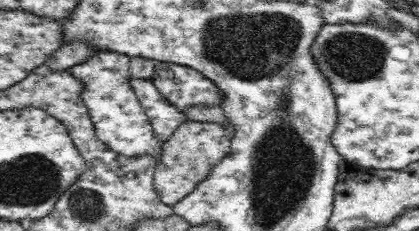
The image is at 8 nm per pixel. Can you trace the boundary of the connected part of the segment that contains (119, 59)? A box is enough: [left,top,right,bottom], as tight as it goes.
[69,50,162,158]

